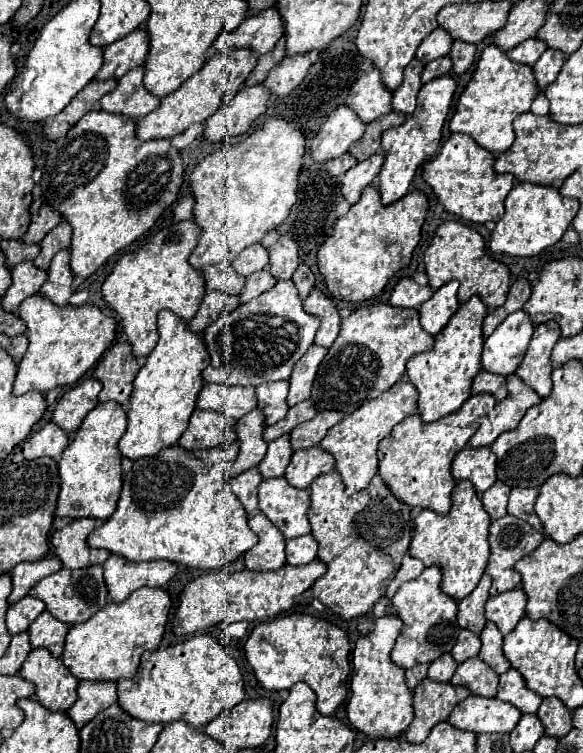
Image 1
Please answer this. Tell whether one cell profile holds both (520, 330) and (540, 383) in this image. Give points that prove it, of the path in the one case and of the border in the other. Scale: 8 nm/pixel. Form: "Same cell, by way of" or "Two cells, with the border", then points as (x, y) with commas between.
Two cells, with the border (514, 373), (520, 362), (524, 359), (528, 344), (530, 344), (530, 340), (534, 335), (535, 327)

